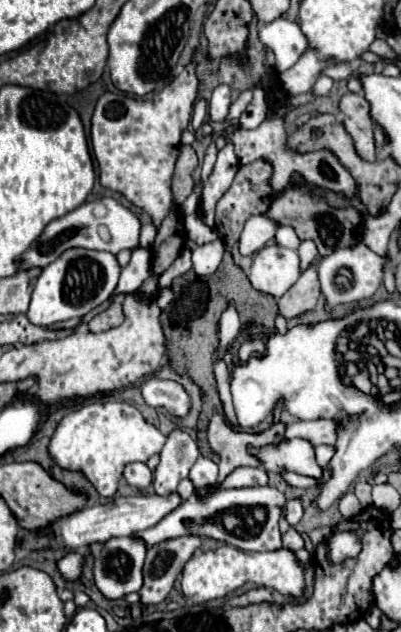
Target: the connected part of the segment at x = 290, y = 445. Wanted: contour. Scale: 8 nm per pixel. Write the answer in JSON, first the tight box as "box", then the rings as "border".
{"box":[255,439,323,479],"border":[[[291,439],[283,441],[277,447],[263,447],[261,451],[255,451],[259,459],[263,461],[263,467],[269,471],[295,471],[313,479],[323,477],[323,469],[317,465],[311,443],[305,443],[305,439]]]}

